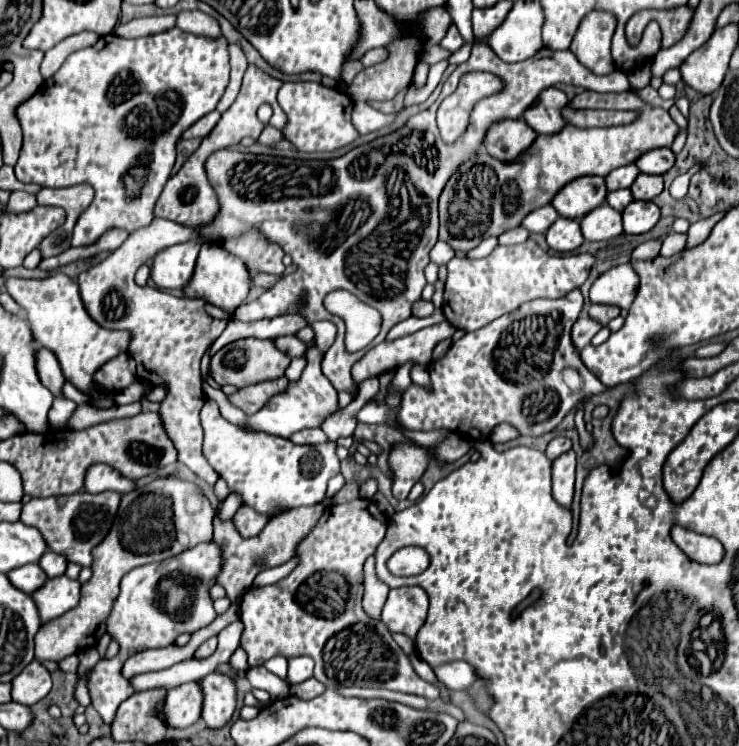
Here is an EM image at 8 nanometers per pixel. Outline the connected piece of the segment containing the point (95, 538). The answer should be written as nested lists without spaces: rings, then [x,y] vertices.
[[[104,491],[104,493],[74,493],[66,497],[46,497],[46,499],[30,499],[22,507],[20,521],[24,525],[36,527],[48,547],[54,553],[64,555],[68,561],[78,563],[82,567],[92,565],[92,549],[104,541],[108,535],[108,529],[112,527],[112,521],[116,517],[118,505],[120,505],[120,493],[114,491]]]

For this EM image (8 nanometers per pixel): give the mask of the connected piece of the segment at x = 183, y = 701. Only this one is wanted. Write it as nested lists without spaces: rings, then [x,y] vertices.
[[[192,681],[168,689],[168,695],[160,705],[164,707],[166,723],[184,729],[200,719],[202,703],[204,703],[204,693],[200,693],[200,683]]]

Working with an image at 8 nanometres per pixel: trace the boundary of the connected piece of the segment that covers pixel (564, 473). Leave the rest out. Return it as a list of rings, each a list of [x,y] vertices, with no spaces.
[[[568,451],[560,455],[552,463],[552,497],[558,505],[564,509],[572,507],[572,495],[574,495],[574,467],[576,457],[574,451]]]

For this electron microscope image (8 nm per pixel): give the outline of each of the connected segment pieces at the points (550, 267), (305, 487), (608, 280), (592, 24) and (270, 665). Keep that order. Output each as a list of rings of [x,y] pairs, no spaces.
[[[532,239],[512,247],[498,245],[484,259],[454,257],[448,263],[442,311],[452,327],[462,331],[476,331],[496,317],[518,309],[526,301],[538,297],[564,297],[568,291],[580,287],[588,279],[592,265],[592,255],[548,255]]]
[[[206,401],[200,413],[204,429],[202,453],[212,469],[228,483],[232,493],[242,497],[242,503],[256,509],[260,515],[276,517],[296,507],[310,507],[324,499],[326,483],[340,473],[340,459],[336,457],[336,443],[296,445],[290,439],[270,433],[252,431],[226,421],[214,401]]]
[[[630,263],[616,265],[594,281],[590,289],[590,303],[630,309],[636,295],[636,287],[638,287],[638,277],[630,267]]]
[[[594,11],[586,15],[570,45],[578,61],[596,75],[608,75],[614,71],[610,55],[610,41],[616,29],[616,19],[610,13]]]
[[[272,657],[270,661],[266,661],[266,665],[264,665],[270,673],[274,673],[274,675],[278,675],[278,677],[282,677],[282,679],[286,679],[286,671],[288,671],[288,661],[284,659],[284,657]]]

